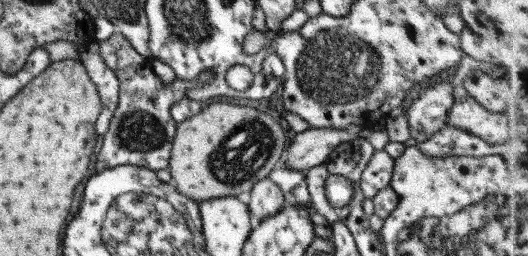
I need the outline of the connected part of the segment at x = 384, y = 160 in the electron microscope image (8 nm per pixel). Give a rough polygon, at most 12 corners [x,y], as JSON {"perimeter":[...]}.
{"perimeter":[[374,150],[360,174],[358,195],[372,199],[390,185],[393,159]]}

